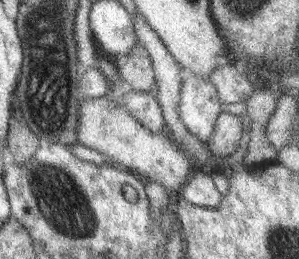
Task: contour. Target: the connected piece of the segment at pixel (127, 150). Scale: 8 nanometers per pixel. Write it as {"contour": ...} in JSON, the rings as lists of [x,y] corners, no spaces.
{"contour":[[[106,96],[99,99],[82,99],[79,103],[79,123],[78,131],[76,131],[79,140],[78,144],[104,154],[104,156],[110,158],[110,161],[115,166],[125,168],[149,181],[160,183],[162,187],[166,187],[166,191],[168,191],[170,197],[177,195],[181,187],[195,172],[196,168],[190,157],[183,150],[183,147],[177,145],[168,135],[163,135],[166,129],[152,133],[148,128],[142,126],[132,115],[129,115],[120,102],[112,101]]]}

